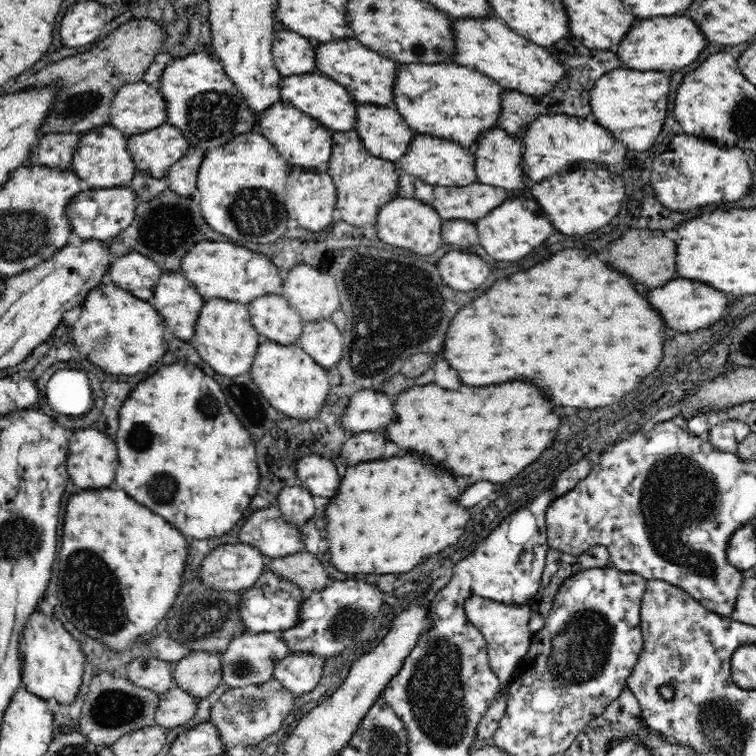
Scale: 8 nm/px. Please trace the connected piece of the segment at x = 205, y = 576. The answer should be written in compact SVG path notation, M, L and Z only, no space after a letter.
M246 543L218 545L202 560L202 586L216 591L243 592L265 571L262 557L258 549Z

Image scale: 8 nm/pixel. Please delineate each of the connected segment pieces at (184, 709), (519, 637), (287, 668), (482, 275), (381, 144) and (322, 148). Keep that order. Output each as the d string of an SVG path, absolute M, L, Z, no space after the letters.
M175 686L158 695L155 725L166 730L174 729L189 722L196 715L198 700L188 692Z
M476 595L471 596L464 605L468 620L485 638L489 666L499 680L499 690L496 692L496 698L498 698L499 692L503 692L504 688L508 687L509 678L512 676L517 662L528 652L533 636L529 627L531 605L528 603L504 604L502 601L490 600Z
M292 653L276 664L273 678L296 696L316 688L325 658L308 653Z
M456 250L442 256L437 268L450 288L462 292L478 288L480 284L484 284L484 280L490 274L490 266L480 256L464 254Z
M374 104L358 106L356 132L371 155L393 163L404 156L414 136L394 108Z
M276 102L276 104L272 104L272 107L268 108L267 111L259 114L257 117L256 130L260 132L260 134L264 134L276 148L282 150L280 154L289 162L290 166L295 165L296 167L304 167L306 169L321 170L323 166L322 168L318 168L318 166L320 166L320 164L326 164L332 156L332 134L326 132L326 128L324 128L320 122L312 120L311 116L304 116L302 112L296 112L296 108L288 108L286 104Z

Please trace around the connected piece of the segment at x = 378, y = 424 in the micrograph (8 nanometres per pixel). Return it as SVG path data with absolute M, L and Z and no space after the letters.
M362 390L354 394L348 402L346 412L342 413L341 425L353 434L372 432L384 428L392 420L392 400L374 390Z

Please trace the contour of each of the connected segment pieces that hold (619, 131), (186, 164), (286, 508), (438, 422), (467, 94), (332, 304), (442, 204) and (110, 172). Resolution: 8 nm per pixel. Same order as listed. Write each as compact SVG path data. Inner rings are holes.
M612 70L596 80L590 90L590 106L596 124L614 132L628 144L628 148L642 155L654 144L662 130L668 108L668 78L662 72L636 72L636 70Z
M190 146L187 153L169 168L167 186L182 196L196 197L199 166L205 153L198 147Z
M285 486L277 496L280 514L283 514L290 524L302 527L314 515L313 494L307 488L300 486Z
M508 382L486 388L460 386L458 390L444 390L436 384L426 384L414 386L396 398L396 418L386 426L386 436L390 442L398 444L400 450L420 452L432 458L434 464L446 468L452 476L464 478L468 484L478 480L510 480L520 468L526 468L536 456L540 456L540 452L544 452L544 444L552 444L560 426L560 416L552 414L552 410L554 406L548 404L548 400L540 400L540 392L526 382Z
M400 64L394 80L394 106L402 114L402 118L416 130L428 132L432 136L444 137L444 139L456 141L464 147L475 149L475 143L480 136L480 132L487 131L488 128L498 126L496 114L500 112L500 92L502 88L492 82L488 76L456 66L456 64Z
M308 264L289 268L282 282L283 296L304 321L330 319L332 313L340 310L340 293L334 278Z
M404 174L399 176L397 194L400 197L416 197L432 205L443 218L448 220L468 220L475 223L486 216L491 210L499 207L509 196L512 196L508 189L498 187L498 185L482 184L474 182L469 185L431 185L415 176Z
M110 124L86 132L73 152L70 169L89 189L128 186L137 170L126 145L127 136Z

